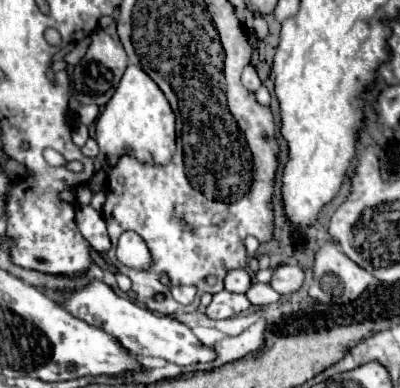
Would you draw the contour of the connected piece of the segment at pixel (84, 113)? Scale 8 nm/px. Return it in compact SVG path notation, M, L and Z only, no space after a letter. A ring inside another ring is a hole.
M90 104L90 106L82 106L82 108L78 110L78 114L76 114L76 120L78 120L80 124L92 124L92 122L96 120L98 112L100 112L100 108L94 106L94 104Z

